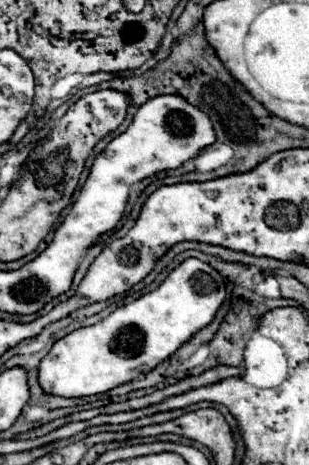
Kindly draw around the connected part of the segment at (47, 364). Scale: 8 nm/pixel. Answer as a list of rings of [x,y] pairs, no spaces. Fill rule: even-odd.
[[[190,257],[158,289],[130,305],[118,307],[100,323],[76,329],[58,339],[40,363],[38,383],[46,393],[62,397],[96,395],[128,383],[140,373],[152,371],[194,333],[210,325],[224,299],[226,289],[220,273],[208,263]]]

